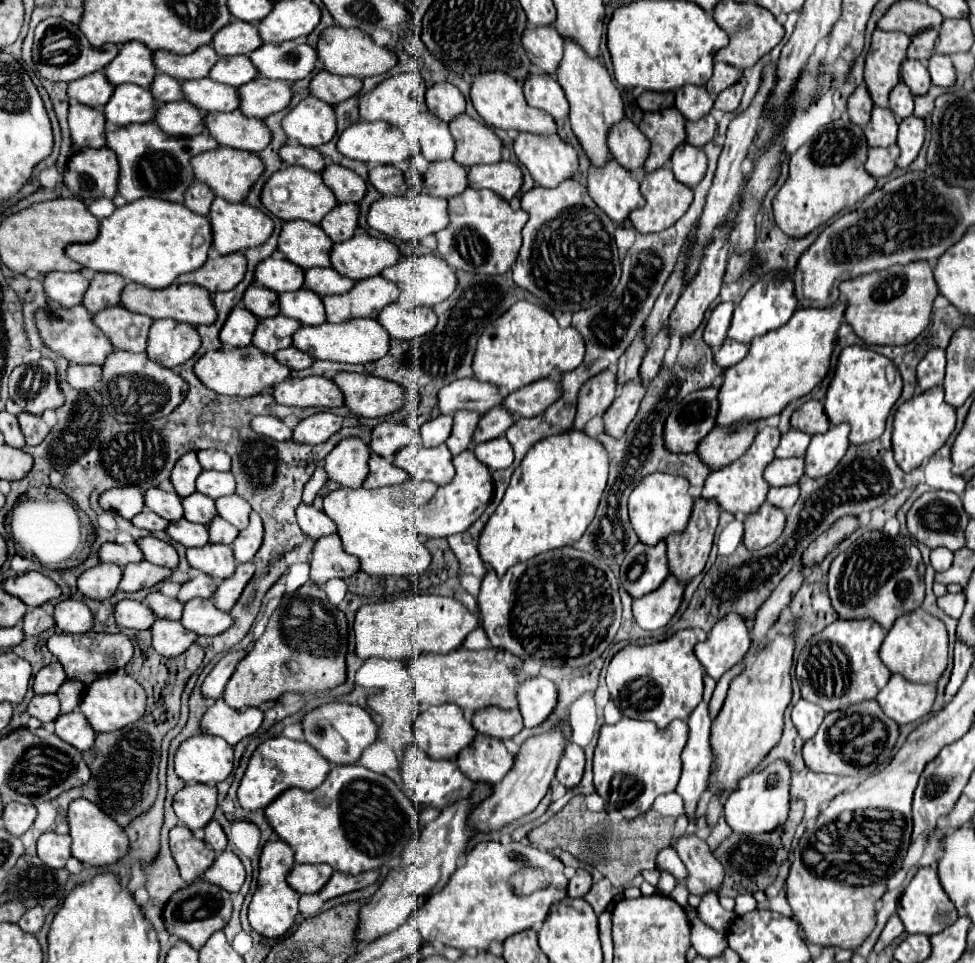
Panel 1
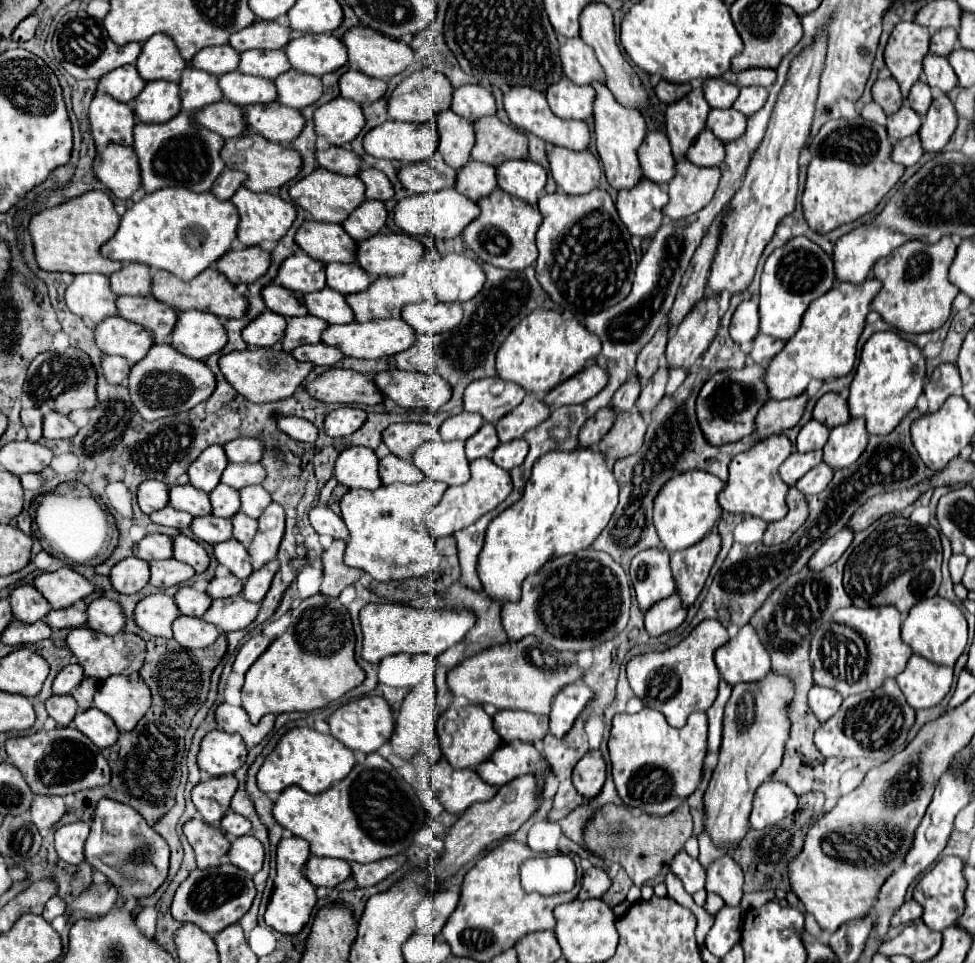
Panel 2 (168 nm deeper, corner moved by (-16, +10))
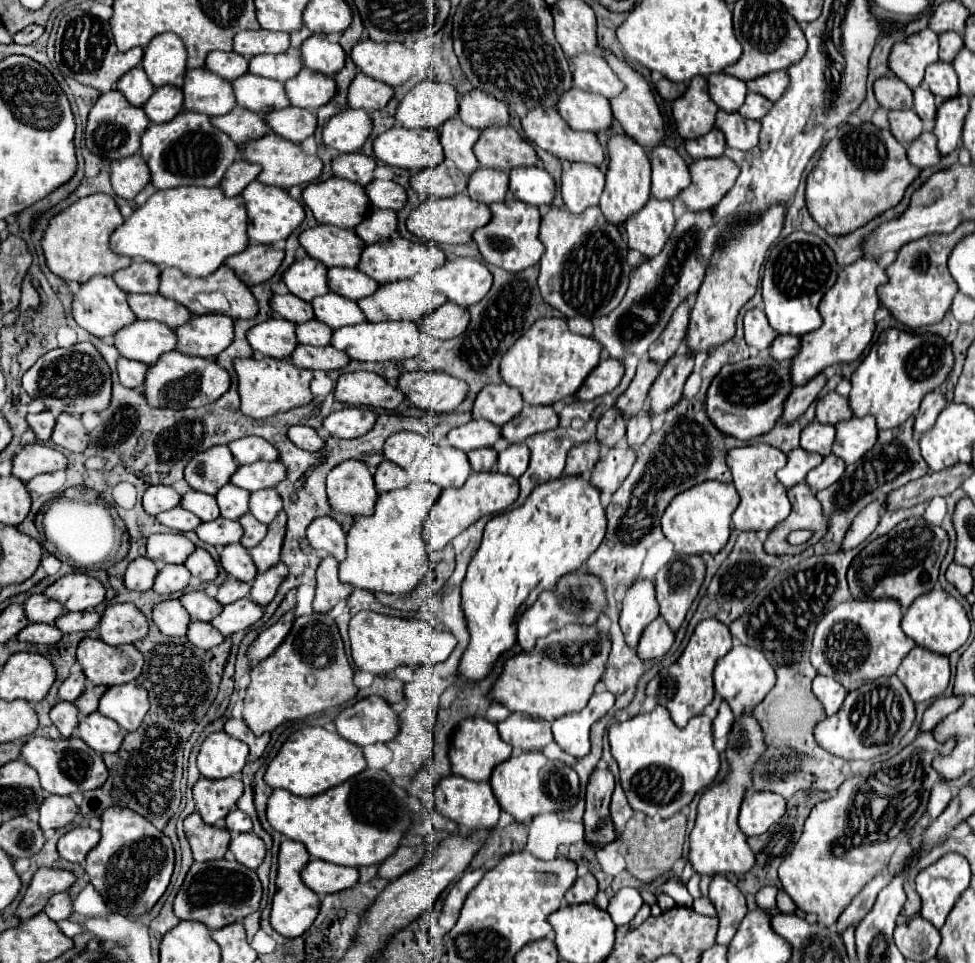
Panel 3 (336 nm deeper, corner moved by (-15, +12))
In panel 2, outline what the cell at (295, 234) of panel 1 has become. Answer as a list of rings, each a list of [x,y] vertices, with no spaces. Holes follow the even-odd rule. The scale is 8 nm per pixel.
[[[306,220],[296,232],[296,244],[312,258],[320,262],[344,262],[356,260],[356,240],[352,240],[340,224],[326,224]]]

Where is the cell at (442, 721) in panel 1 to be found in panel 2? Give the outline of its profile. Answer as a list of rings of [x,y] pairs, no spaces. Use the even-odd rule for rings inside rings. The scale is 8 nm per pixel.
[[[472,706],[468,708],[468,714],[460,714],[460,712],[446,712],[438,718],[438,738],[440,738],[440,746],[442,746],[442,756],[450,762],[450,766],[454,768],[470,768],[476,770],[482,762],[486,762],[492,752],[496,752],[496,748],[502,744],[502,738],[496,734],[494,726],[492,726],[492,718],[482,710],[482,706]],[[448,718],[456,720],[456,732],[448,734],[444,730],[444,722]]]

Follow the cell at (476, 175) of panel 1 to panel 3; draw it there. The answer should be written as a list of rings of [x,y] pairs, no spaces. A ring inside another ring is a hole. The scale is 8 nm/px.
[[[517,166],[509,172],[509,192],[527,204],[551,204],[555,196],[555,182],[545,168]]]

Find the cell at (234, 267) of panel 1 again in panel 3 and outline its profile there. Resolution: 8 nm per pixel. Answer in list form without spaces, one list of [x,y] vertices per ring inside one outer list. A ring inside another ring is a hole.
[[[251,244],[243,252],[229,256],[225,260],[225,266],[231,268],[239,276],[239,280],[251,288],[269,280],[277,272],[283,256],[285,252],[281,248]]]

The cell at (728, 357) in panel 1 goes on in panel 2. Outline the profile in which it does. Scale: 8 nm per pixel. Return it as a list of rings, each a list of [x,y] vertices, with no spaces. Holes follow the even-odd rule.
[[[758,334],[754,340],[754,348],[752,348],[750,356],[754,358],[754,362],[770,362],[770,358],[774,358],[784,348],[784,344],[786,342],[780,338]]]

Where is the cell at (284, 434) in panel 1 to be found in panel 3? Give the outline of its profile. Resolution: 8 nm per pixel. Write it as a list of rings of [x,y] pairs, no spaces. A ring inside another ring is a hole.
[[[291,426],[287,436],[295,446],[299,446],[303,450],[311,450],[311,452],[317,452],[325,444],[325,440],[319,436],[319,432],[311,426]]]

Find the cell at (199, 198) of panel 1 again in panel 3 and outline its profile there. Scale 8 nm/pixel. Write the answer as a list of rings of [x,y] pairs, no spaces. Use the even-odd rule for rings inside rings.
[[[237,160],[231,164],[231,168],[227,170],[227,176],[223,176],[221,180],[221,190],[225,196],[237,196],[241,194],[241,190],[253,182],[257,178],[261,170],[257,168],[257,164],[249,164],[245,160]]]

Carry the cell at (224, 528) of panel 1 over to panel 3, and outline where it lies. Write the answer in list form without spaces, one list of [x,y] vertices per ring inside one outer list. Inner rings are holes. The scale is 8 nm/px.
[[[251,512],[243,514],[243,516],[239,518],[239,524],[241,524],[243,530],[245,530],[245,532],[243,532],[243,538],[241,538],[241,544],[243,544],[247,550],[253,548],[255,544],[259,544],[259,542],[263,540],[263,536],[267,534],[267,526],[261,524],[259,520],[255,520]]]

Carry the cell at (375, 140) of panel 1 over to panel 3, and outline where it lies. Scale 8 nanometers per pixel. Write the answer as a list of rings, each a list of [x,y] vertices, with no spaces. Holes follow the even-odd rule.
[[[393,126],[373,140],[375,156],[397,168],[433,168],[443,162],[443,148],[439,148],[439,130],[421,128],[407,130]]]

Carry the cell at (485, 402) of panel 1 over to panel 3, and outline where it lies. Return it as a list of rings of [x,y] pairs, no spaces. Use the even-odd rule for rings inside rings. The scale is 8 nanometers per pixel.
[[[489,384],[485,386],[473,402],[473,418],[485,418],[497,426],[503,426],[507,420],[517,416],[523,408],[523,398],[517,388],[507,384]]]

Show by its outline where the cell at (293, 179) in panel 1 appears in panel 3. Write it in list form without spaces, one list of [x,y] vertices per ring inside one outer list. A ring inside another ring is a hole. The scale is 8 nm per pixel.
[[[337,176],[309,184],[303,190],[303,202],[311,208],[319,224],[333,224],[339,228],[355,228],[369,212],[365,188]]]

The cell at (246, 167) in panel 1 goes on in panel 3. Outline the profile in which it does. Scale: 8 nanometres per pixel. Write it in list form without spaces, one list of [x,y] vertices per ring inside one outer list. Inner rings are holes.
[[[269,132],[257,140],[247,140],[245,144],[239,146],[241,152],[243,152],[243,160],[251,162],[251,164],[259,164],[261,166],[261,172],[257,176],[257,180],[261,184],[269,184],[269,186],[277,186],[277,188],[283,188],[283,190],[289,190],[291,186],[297,186],[297,184],[309,184],[313,182],[315,178],[319,178],[321,174],[321,160],[317,156],[307,156],[301,152],[301,148],[293,142],[287,142],[283,138],[279,138],[277,134]]]

